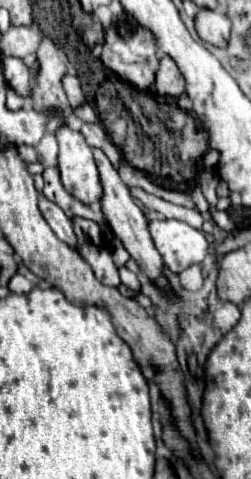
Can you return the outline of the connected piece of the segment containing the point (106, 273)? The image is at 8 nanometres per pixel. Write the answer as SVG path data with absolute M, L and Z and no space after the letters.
M73 217L71 221L73 221L75 237L77 237L79 255L91 265L95 277L101 283L117 287L121 283L119 273L117 273L117 267L113 263L111 251L105 245L101 245L101 243L105 243L101 227L95 221L89 221L83 217Z

